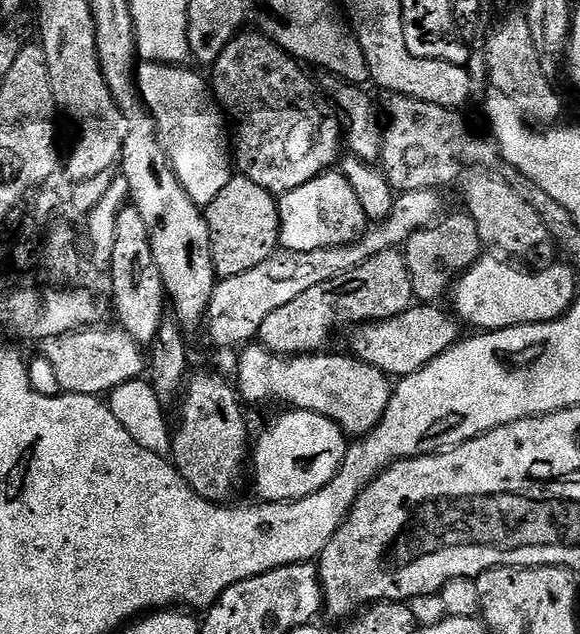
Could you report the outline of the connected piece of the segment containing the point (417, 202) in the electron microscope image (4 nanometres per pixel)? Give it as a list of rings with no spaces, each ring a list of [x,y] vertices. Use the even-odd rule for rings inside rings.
[[[433,188],[400,192],[393,199],[389,217],[366,225],[355,242],[348,242],[342,246],[315,248],[309,252],[278,248],[261,264],[255,264],[253,268],[247,268],[237,276],[220,279],[213,287],[213,295],[203,319],[203,327],[205,326],[206,332],[209,333],[210,340],[217,346],[240,347],[242,344],[252,343],[260,335],[263,320],[271,312],[275,312],[275,308],[291,304],[295,296],[301,296],[315,284],[323,284],[363,264],[379,252],[400,247],[413,231],[432,225],[442,213],[441,198],[437,194],[440,193]]]

